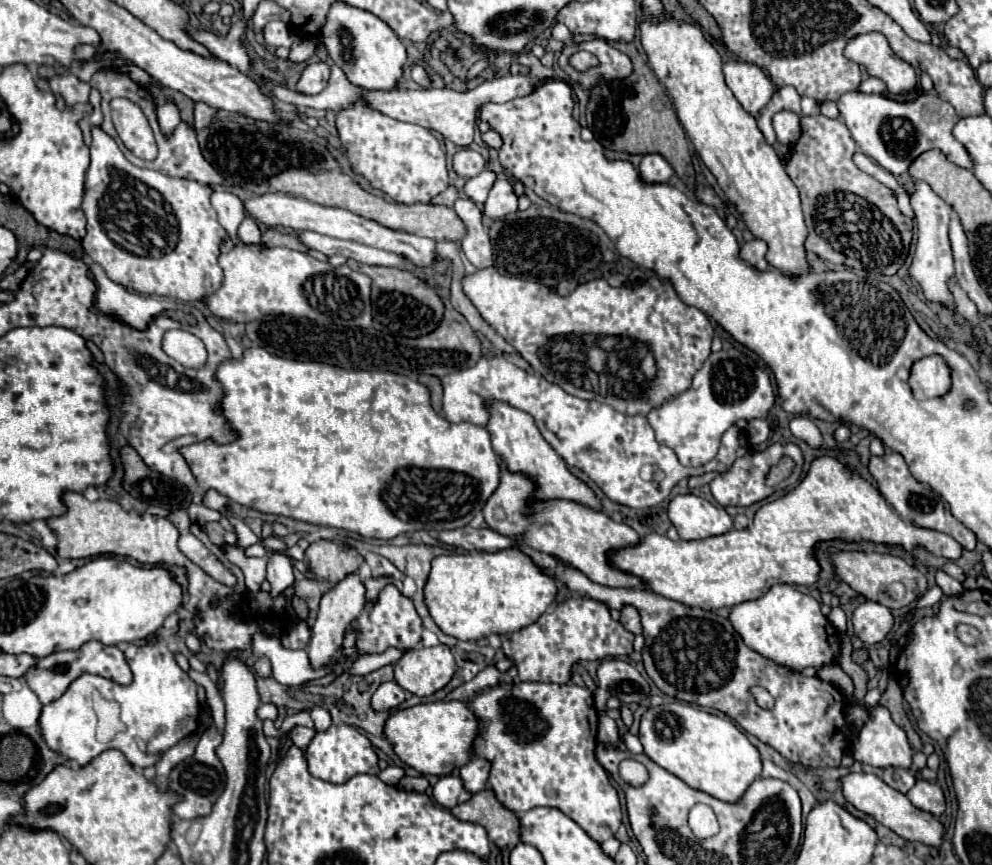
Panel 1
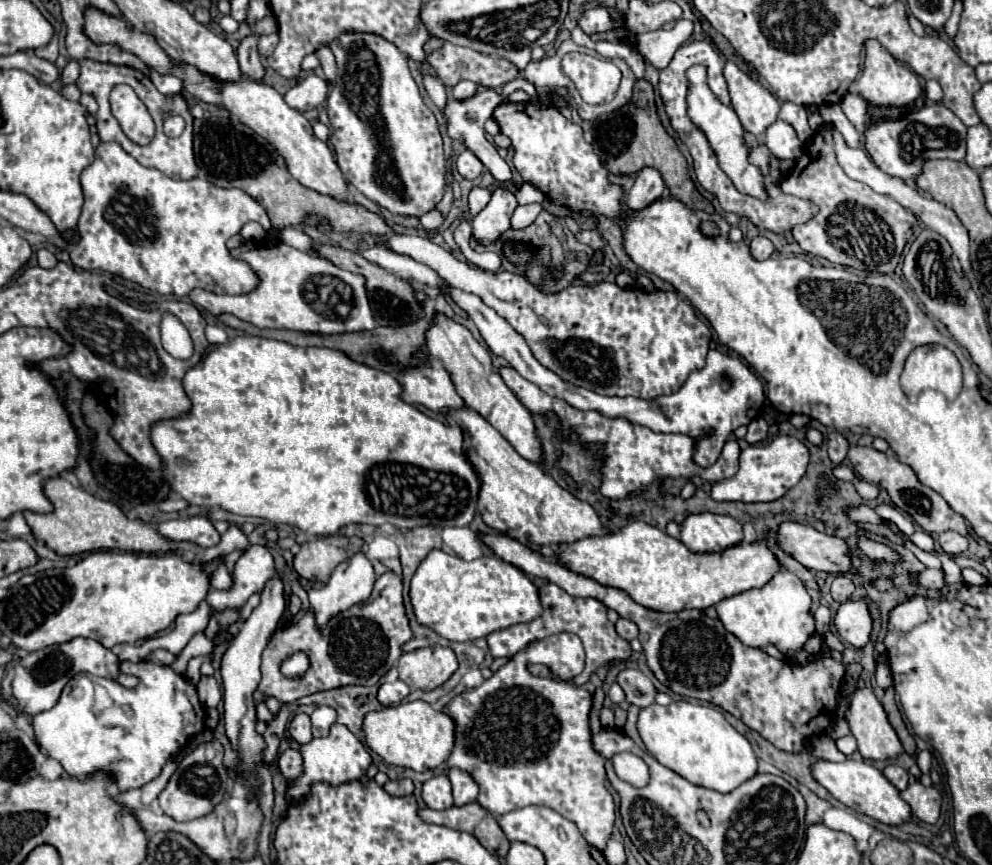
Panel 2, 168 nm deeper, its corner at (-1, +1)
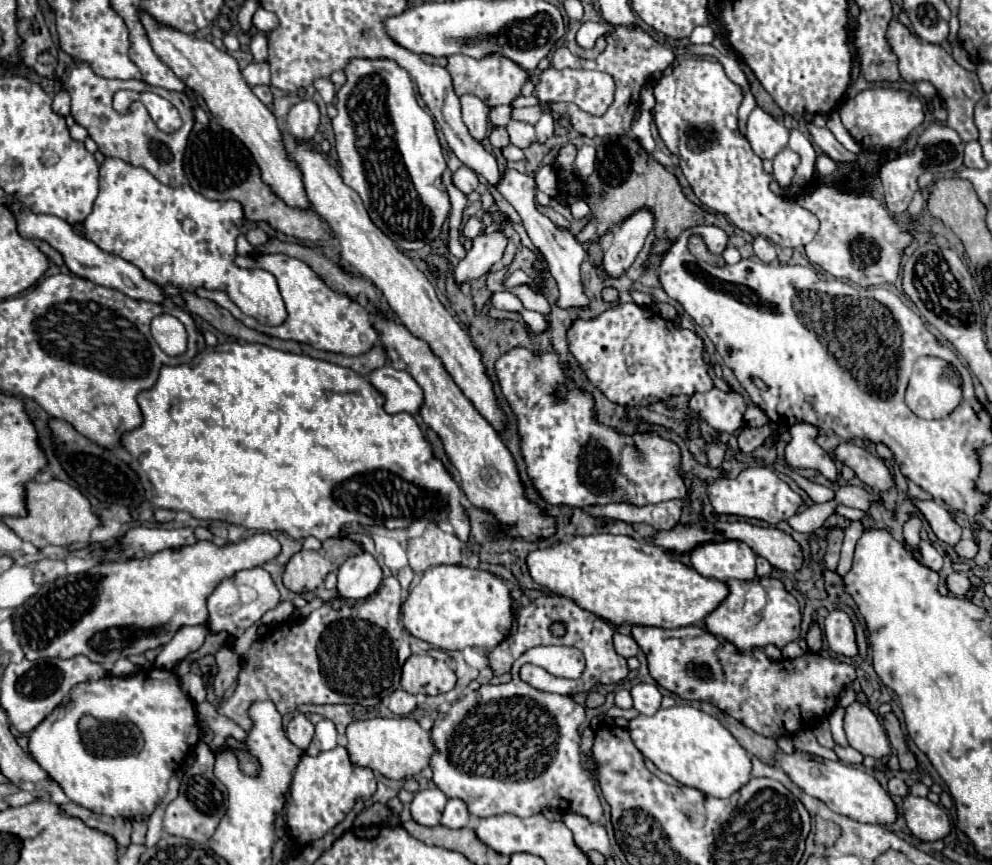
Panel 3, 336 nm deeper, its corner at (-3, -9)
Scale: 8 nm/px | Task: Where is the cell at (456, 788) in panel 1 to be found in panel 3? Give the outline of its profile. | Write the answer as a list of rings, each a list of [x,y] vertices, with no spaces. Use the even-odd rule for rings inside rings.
[[[427,788],[415,792],[415,798],[411,802],[411,816],[415,822],[423,826],[437,826],[445,804],[447,804],[447,796],[439,788]]]

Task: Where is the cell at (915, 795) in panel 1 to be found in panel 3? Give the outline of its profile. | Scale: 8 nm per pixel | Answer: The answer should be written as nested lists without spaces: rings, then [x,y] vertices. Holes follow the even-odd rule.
[[[907,796],[903,802],[903,816],[911,834],[923,842],[935,842],[949,834],[951,824],[943,806],[933,804],[927,798]]]

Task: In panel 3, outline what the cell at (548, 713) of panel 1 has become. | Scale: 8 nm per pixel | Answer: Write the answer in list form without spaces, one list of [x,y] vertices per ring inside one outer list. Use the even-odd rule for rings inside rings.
[[[537,646],[515,660],[511,668],[511,682],[497,686],[487,684],[481,686],[477,692],[469,690],[449,708],[447,714],[441,714],[431,728],[431,738],[437,746],[437,754],[433,754],[431,758],[433,782],[439,790],[445,792],[447,798],[461,798],[467,804],[469,812],[479,818],[489,818],[497,814],[527,818],[543,810],[553,810],[559,814],[581,814],[589,822],[605,826],[603,804],[595,792],[599,764],[593,760],[595,770],[587,768],[585,756],[581,752],[579,726],[585,720],[585,706],[577,704],[571,696],[547,694],[521,682],[519,668],[525,662],[541,666],[549,674],[561,678],[581,678],[581,672],[585,670],[585,656],[579,648]]]

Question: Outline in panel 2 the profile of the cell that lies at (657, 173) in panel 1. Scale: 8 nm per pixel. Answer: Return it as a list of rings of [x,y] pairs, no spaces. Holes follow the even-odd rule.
[[[643,168],[637,174],[635,184],[627,194],[625,206],[627,210],[643,210],[649,204],[653,204],[657,198],[661,198],[663,192],[665,192],[665,184],[661,174],[653,168]]]

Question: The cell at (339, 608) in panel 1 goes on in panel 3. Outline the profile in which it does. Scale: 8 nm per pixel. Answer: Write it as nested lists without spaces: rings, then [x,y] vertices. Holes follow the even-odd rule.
[[[363,552],[353,556],[337,572],[337,598],[369,598],[381,580],[381,568],[371,554]]]

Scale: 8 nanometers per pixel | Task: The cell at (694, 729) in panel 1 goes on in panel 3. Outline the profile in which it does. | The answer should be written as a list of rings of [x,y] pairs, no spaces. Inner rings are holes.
[[[673,706],[659,710],[655,716],[639,714],[629,722],[627,730],[639,752],[683,786],[697,788],[715,798],[729,798],[751,780],[751,758],[745,748],[718,718],[693,706]]]

